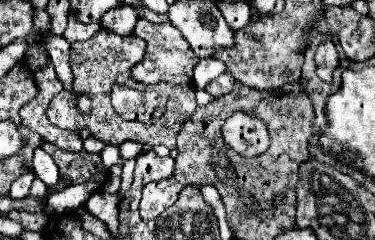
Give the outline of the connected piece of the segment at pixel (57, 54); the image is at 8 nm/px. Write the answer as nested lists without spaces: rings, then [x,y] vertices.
[[[44,34],[40,44],[46,48],[52,66],[56,68],[56,74],[60,76],[64,88],[72,88],[72,72],[68,68],[68,50],[70,50],[70,42],[64,36],[54,36],[54,34]]]

